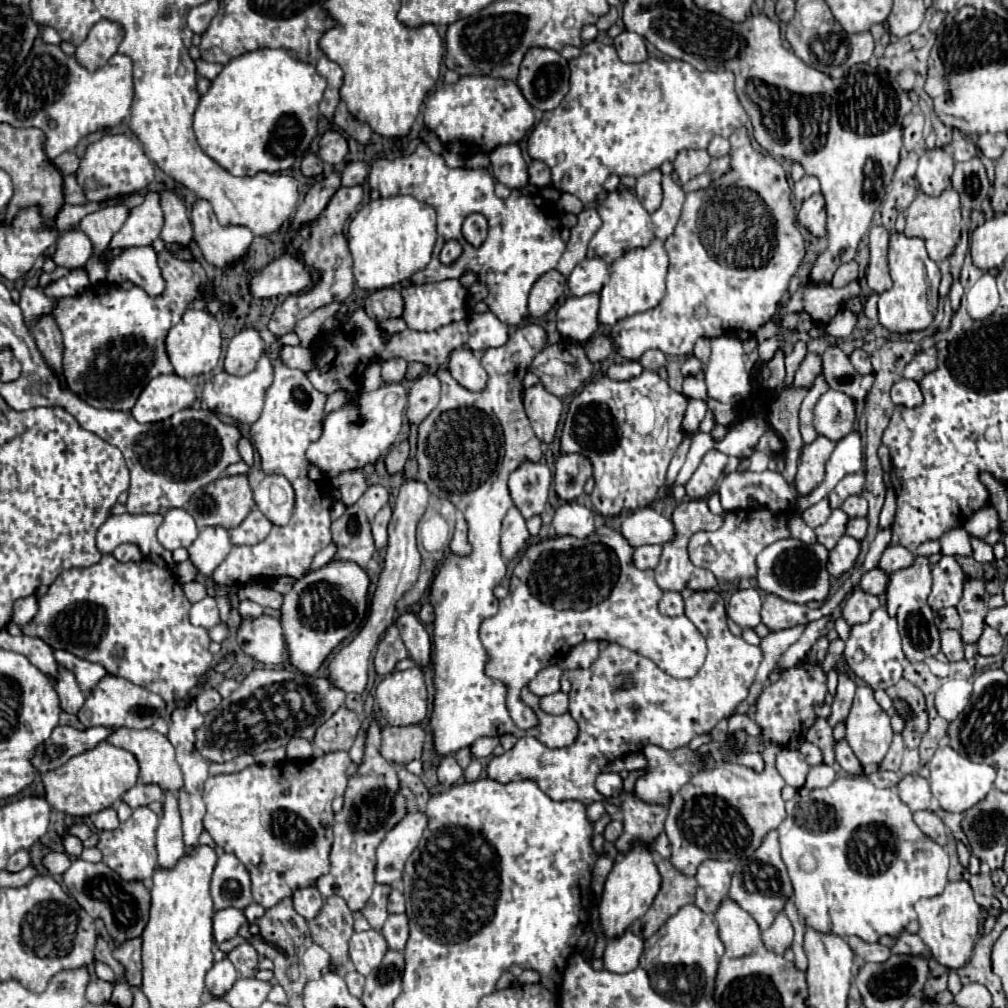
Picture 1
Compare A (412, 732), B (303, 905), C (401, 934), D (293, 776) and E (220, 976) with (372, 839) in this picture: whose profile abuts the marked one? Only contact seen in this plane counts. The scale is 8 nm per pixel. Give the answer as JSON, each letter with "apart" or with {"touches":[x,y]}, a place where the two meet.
{"A":{"touches":[380,745]},"B":{"touches":[319,892]},"C":"apart","D":{"touches":[329,852]},"E":"apart"}

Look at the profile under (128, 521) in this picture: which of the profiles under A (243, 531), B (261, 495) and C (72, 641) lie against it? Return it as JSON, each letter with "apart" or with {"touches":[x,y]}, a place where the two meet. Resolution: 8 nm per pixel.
{"A":"apart","B":"apart","C":{"touches":[158,565]}}

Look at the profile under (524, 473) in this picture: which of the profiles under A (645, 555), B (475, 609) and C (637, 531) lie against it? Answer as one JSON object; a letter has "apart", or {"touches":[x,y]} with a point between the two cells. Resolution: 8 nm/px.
{"A":"apart","B":{"touches":[514,470]},"C":"apart"}

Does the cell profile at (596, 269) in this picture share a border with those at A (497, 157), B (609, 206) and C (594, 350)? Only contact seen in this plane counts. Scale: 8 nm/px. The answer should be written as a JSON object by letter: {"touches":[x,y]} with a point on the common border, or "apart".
{"A":"apart","B":{"touches":[600,258]},"C":"apart"}

